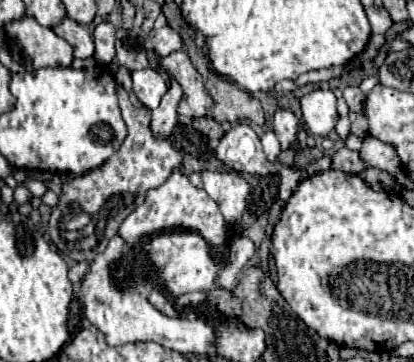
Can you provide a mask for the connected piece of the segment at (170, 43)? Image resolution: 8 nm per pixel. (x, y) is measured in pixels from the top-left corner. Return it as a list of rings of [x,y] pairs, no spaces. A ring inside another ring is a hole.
[[[165,25],[161,29],[153,29],[149,35],[151,35],[153,49],[159,57],[165,57],[165,55],[169,55],[173,51],[179,51],[183,47],[179,33],[173,31],[169,25]]]

